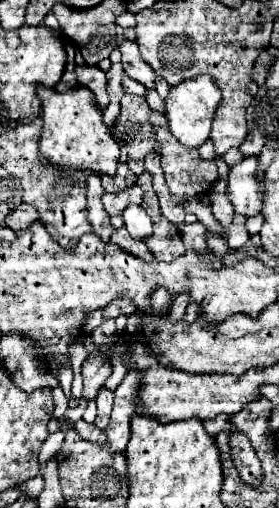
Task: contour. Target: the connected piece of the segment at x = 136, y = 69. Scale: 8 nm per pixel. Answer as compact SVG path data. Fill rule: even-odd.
M122 41L120 45L120 53L122 53L122 65L124 71L128 73L128 77L136 79L138 83L142 83L148 89L154 89L154 71L152 67L140 57L140 47L136 41Z

